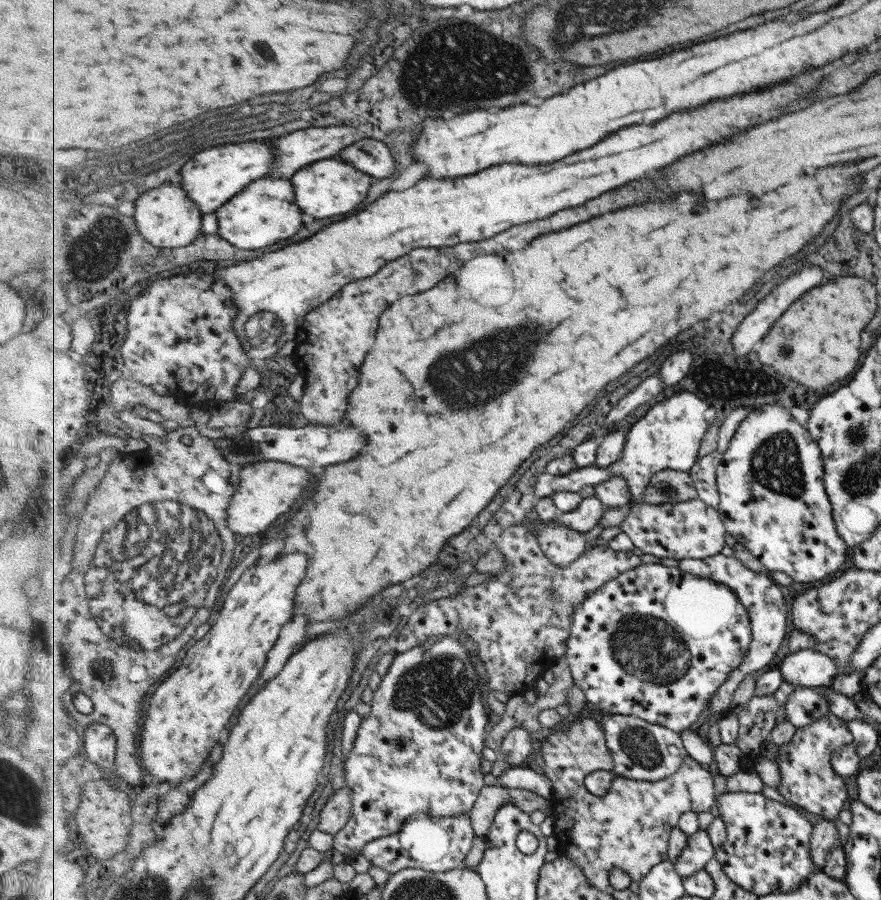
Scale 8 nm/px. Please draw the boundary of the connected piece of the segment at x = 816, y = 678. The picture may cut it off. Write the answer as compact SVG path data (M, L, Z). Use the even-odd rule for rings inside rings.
M801 649L789 655L779 667L784 682L796 687L829 687L837 675L833 661L813 649Z

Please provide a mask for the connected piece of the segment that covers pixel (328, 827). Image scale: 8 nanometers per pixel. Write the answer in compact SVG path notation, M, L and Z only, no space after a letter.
M344 786L324 804L320 812L318 830L333 836L336 835L345 828L351 818L351 813L352 794L350 794L350 788Z

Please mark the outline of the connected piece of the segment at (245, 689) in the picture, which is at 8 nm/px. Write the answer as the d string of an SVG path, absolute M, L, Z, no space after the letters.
M287 554L264 566L255 564L245 570L226 594L223 608L211 622L210 632L188 648L180 667L157 686L144 716L140 748L143 768L155 780L177 784L194 777L199 772L199 764L205 764L207 754L211 754L215 742L221 740L221 730L231 731L228 724L233 724L233 712L245 696L248 696L267 662L271 649L281 638L282 628L291 621L295 592L301 580L305 578L307 564L309 562L305 554Z

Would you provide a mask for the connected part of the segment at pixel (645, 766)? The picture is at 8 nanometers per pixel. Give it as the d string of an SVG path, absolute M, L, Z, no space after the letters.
M606 714L600 718L606 732L606 743L614 756L615 773L633 780L658 781L669 779L679 772L690 753L683 734L662 724L653 724L635 715Z

